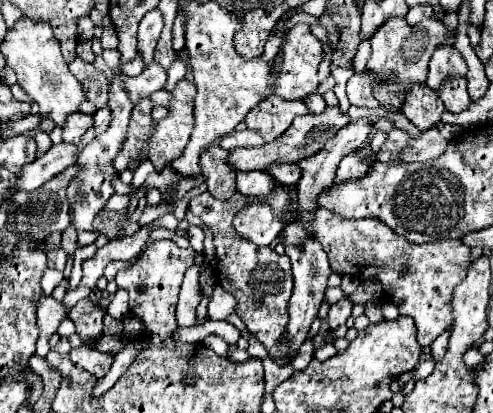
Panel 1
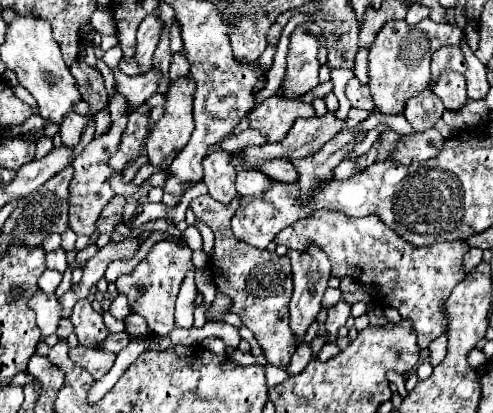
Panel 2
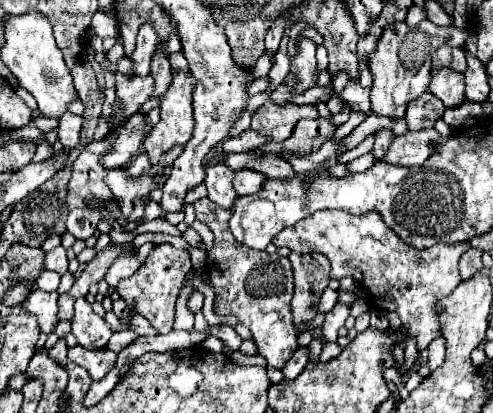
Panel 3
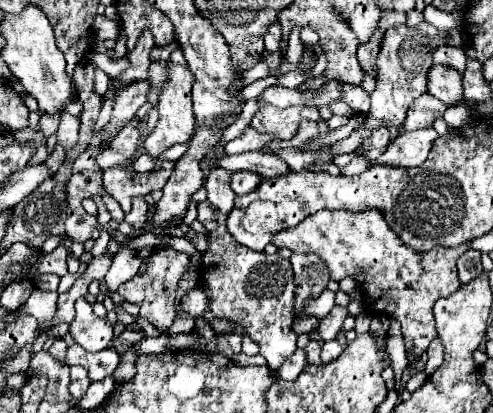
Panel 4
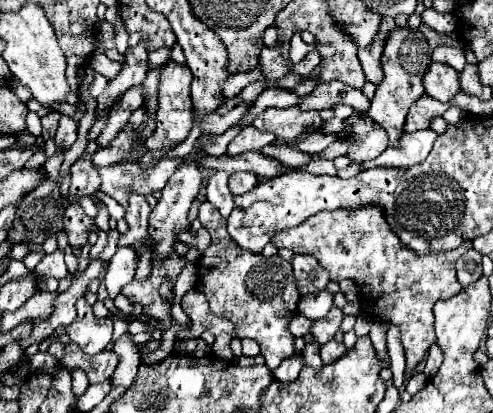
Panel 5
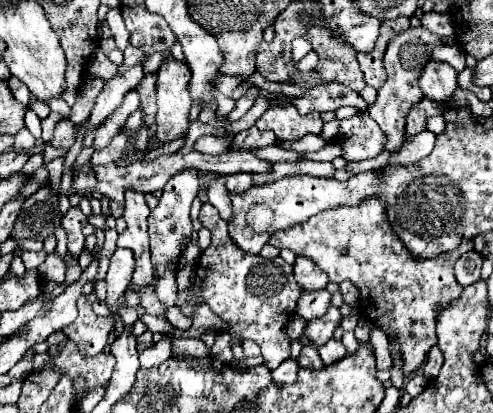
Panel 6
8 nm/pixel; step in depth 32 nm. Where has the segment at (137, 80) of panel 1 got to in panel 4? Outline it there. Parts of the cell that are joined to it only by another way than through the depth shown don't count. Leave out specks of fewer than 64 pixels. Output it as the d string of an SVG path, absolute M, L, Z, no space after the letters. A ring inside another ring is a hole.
M140 80L140 82L132 82L122 86L116 92L116 104L114 104L114 112L110 122L106 124L106 132L102 136L104 140L112 140L118 130L136 114L136 110L148 100L150 94L150 80Z

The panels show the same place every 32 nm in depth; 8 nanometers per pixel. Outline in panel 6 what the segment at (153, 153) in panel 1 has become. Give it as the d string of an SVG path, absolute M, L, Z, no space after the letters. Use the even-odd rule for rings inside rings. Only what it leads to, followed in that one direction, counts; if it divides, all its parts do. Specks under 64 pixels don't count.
M172 56L164 60L158 70L156 98L158 98L158 114L156 114L156 140L158 144L166 144L178 138L184 138L190 128L190 68L184 62L176 62Z

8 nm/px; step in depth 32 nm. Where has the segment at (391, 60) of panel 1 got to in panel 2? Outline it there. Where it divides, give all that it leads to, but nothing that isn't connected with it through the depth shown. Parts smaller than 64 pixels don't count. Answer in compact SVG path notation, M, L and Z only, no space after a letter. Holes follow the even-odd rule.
M430 18L422 20L422 30L408 26L404 20L390 20L380 28L374 38L370 56L368 56L368 76L370 92L376 102L376 108L384 114L402 114L404 104L410 96L424 90L430 82L430 56L440 46L456 46L462 32L458 26L438 24Z

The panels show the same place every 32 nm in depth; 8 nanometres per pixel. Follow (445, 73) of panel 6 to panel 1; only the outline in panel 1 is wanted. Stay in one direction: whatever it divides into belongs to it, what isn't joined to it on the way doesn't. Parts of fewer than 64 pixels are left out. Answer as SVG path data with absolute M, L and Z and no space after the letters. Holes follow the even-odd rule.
M454 76L448 82L444 82L444 86L442 86L438 96L442 98L446 110L452 112L452 114L460 114L460 112L464 112L472 104L472 100L468 96L466 80L460 78L460 76Z

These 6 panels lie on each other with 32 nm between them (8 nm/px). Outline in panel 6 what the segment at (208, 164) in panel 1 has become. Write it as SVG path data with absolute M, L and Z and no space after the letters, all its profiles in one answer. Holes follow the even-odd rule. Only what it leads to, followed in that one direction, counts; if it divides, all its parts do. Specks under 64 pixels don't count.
M226 174L214 176L214 180L210 182L210 186L206 190L206 196L208 196L208 202L212 206L216 206L220 216L228 222L232 216L232 202L230 202L230 192L226 188Z

